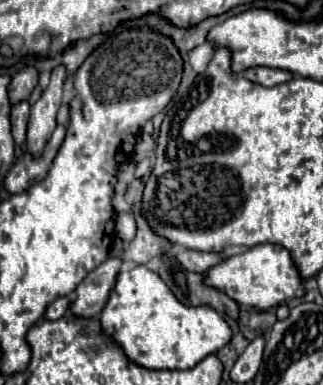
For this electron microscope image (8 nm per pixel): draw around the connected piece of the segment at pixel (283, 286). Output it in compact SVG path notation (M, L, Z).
M255 245L245 249L243 253L231 255L223 259L219 265L213 265L203 273L203 281L207 285L215 285L215 289L223 289L227 297L237 301L243 307L253 307L257 311L269 311L291 297L301 297L305 293L305 283L301 281L291 255L281 245Z

